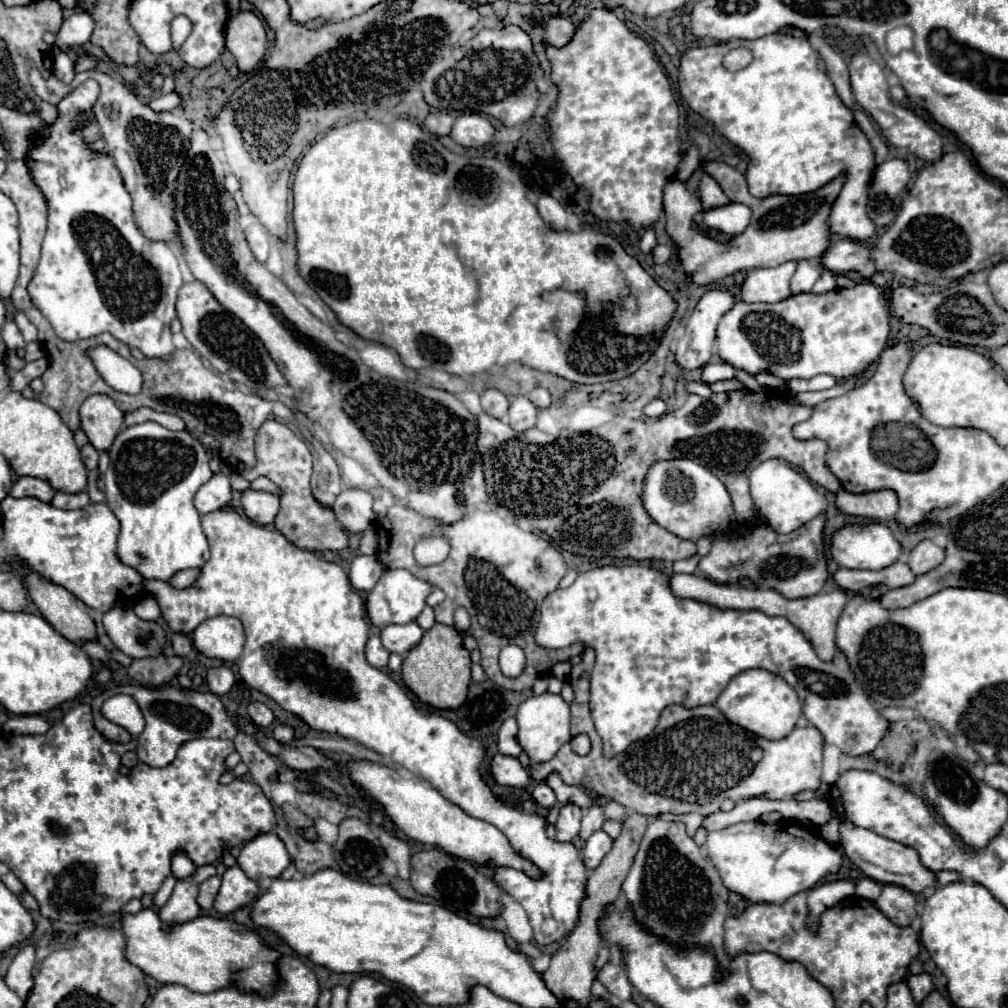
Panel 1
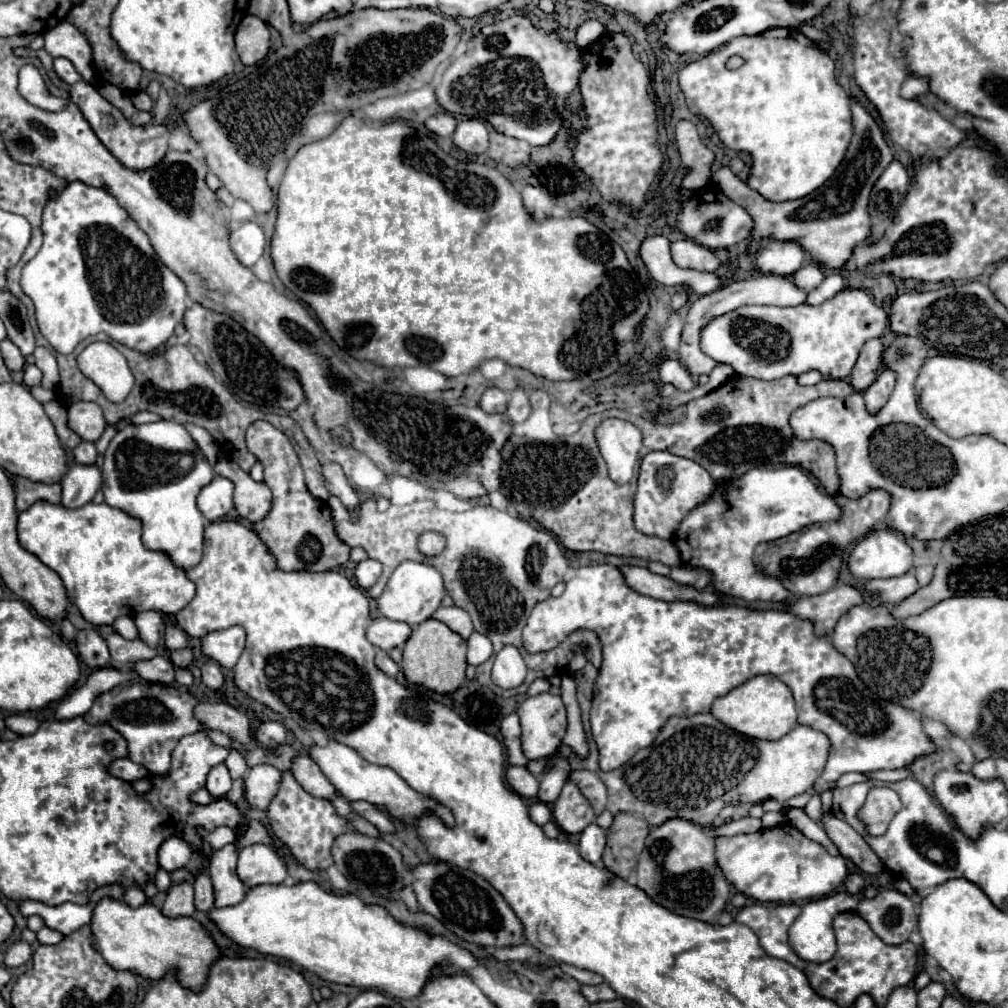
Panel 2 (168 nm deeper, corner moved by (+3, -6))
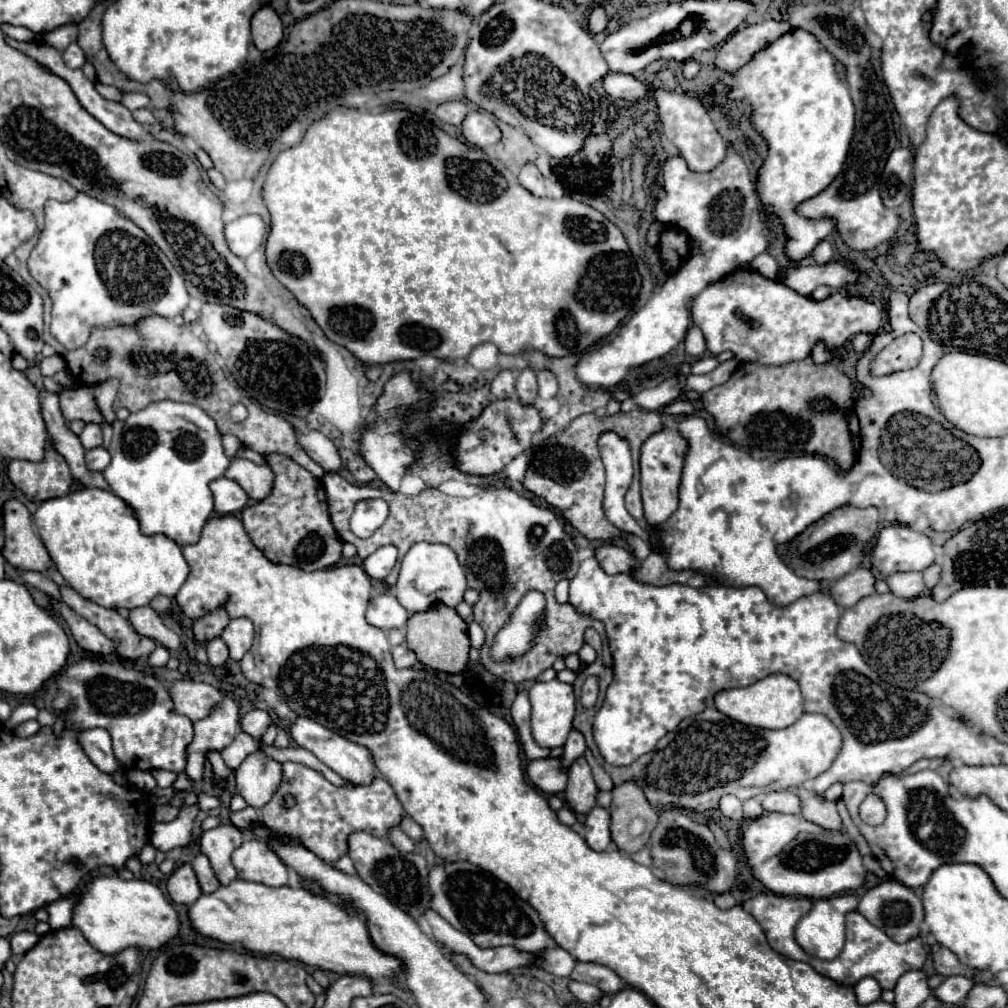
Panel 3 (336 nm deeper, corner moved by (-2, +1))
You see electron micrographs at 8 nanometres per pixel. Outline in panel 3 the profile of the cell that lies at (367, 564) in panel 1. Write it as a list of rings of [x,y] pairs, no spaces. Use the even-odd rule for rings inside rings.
[[[381,546],[381,548],[375,550],[369,558],[363,560],[363,570],[367,572],[369,578],[385,580],[385,576],[393,570],[395,560],[397,560],[397,550],[395,550],[395,546]]]

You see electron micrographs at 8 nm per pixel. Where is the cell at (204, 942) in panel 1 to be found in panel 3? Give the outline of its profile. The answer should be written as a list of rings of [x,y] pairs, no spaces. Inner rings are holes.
[[[99,876],[91,882],[91,886],[81,894],[79,906],[75,906],[73,926],[83,930],[85,938],[103,954],[119,954],[125,948],[141,948],[141,950],[159,950],[171,938],[179,934],[181,920],[175,908],[165,900],[163,892],[145,882],[145,880],[121,880],[117,876]]]

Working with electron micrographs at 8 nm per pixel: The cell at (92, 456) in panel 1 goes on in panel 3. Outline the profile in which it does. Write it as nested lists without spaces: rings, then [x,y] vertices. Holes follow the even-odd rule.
[[[87,424],[85,430],[79,434],[79,438],[81,438],[81,444],[85,446],[85,450],[101,446],[101,426],[99,424]]]

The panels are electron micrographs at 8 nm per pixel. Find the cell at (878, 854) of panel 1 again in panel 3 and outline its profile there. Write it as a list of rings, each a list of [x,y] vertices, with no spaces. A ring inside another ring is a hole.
[[[797,788],[797,794],[803,802],[803,818],[807,818],[825,830],[831,830],[831,832],[843,830],[843,822],[841,822],[841,816],[837,812],[835,802],[829,802],[821,796],[815,796],[803,788]]]

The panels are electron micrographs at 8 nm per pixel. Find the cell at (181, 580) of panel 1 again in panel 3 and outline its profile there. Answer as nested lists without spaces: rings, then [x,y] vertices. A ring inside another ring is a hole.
[[[83,488],[69,492],[69,496],[49,498],[33,514],[33,522],[37,526],[41,542],[45,544],[51,560],[55,562],[65,582],[83,598],[103,608],[131,610],[137,606],[147,606],[159,594],[173,598],[189,576],[189,566],[181,554],[181,548],[163,534],[143,536],[135,510],[123,498],[115,496],[109,490]]]

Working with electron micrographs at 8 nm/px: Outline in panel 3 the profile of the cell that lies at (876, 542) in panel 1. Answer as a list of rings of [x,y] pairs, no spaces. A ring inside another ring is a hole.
[[[901,524],[885,526],[871,550],[871,566],[883,576],[909,570],[921,572],[933,562],[935,554],[931,540],[925,534],[913,532],[909,526]]]

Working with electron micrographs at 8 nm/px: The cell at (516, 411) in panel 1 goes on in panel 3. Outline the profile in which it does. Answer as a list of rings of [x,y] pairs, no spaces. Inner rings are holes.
[[[525,368],[519,378],[517,378],[517,396],[519,402],[525,406],[533,406],[535,398],[537,398],[537,380],[535,380],[535,372],[531,368]]]

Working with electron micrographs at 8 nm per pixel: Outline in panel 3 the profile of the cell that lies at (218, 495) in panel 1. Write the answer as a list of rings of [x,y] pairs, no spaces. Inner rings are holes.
[[[217,478],[209,484],[211,488],[211,494],[213,494],[213,500],[215,500],[215,512],[217,514],[233,514],[237,510],[241,510],[245,504],[247,504],[247,494],[245,490],[229,480],[229,478]]]

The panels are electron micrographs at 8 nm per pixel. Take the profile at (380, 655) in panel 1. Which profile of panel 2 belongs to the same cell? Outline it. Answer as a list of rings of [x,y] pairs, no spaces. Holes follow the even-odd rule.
[[[378,651],[378,655],[376,655],[376,665],[378,665],[380,671],[384,671],[384,673],[390,675],[390,677],[396,677],[396,673],[400,671],[400,665],[398,665],[386,651]]]

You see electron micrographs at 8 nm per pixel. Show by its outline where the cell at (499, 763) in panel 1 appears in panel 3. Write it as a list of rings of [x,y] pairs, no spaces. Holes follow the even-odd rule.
[[[543,758],[533,760],[525,768],[529,780],[545,794],[559,794],[567,786],[567,772],[561,770],[559,760],[555,758]]]

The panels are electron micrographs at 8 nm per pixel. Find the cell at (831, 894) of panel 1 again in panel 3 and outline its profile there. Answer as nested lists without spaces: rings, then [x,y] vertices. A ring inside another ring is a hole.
[[[839,894],[839,896],[831,896],[831,898],[821,898],[813,904],[813,908],[809,910],[809,914],[805,914],[797,928],[795,928],[795,940],[797,944],[815,958],[821,960],[833,960],[839,956],[843,944],[845,944],[845,914],[857,908],[857,896],[853,894]]]

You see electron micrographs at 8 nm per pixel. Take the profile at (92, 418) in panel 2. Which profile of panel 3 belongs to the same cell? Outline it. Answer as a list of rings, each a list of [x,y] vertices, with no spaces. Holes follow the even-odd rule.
[[[71,388],[59,394],[63,418],[67,422],[83,420],[93,424],[103,424],[103,414],[97,408],[97,400],[91,388]]]

